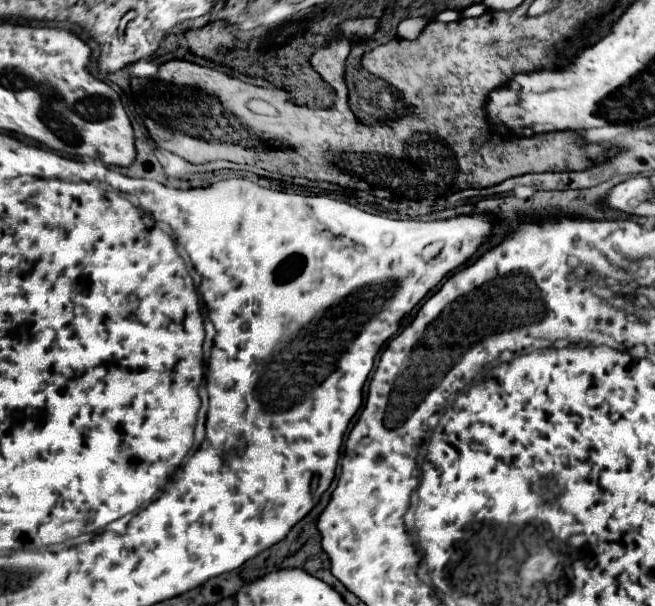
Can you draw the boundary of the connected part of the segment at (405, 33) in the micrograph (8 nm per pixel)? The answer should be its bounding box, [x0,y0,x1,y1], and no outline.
[398,20,426,38]

